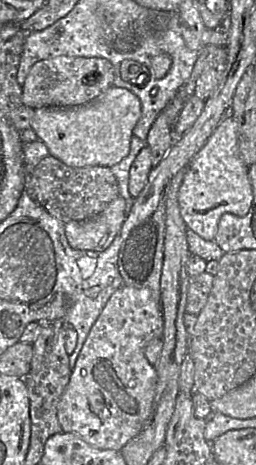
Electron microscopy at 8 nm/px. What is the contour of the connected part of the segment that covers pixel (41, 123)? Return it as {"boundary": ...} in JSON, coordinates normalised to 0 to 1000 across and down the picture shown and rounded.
{"boundary":[[[434,185],[359,219],[301,230],[156,230],[137,237],[121,273],[145,297],[168,303],[199,335],[277,359],[410,357],[441,359],[508,327],[520,277],[551,252],[551,217],[512,196]]]}

